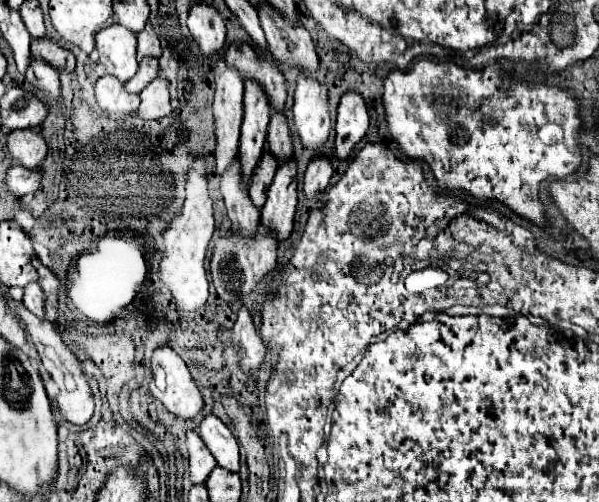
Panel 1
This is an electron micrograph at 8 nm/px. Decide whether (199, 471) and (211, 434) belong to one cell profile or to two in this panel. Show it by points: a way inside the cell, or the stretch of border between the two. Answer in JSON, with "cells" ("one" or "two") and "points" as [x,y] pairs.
{"cells":"two","points":[[196,431],[202,438],[203,444],[210,450],[211,456],[214,456],[217,466]]}

